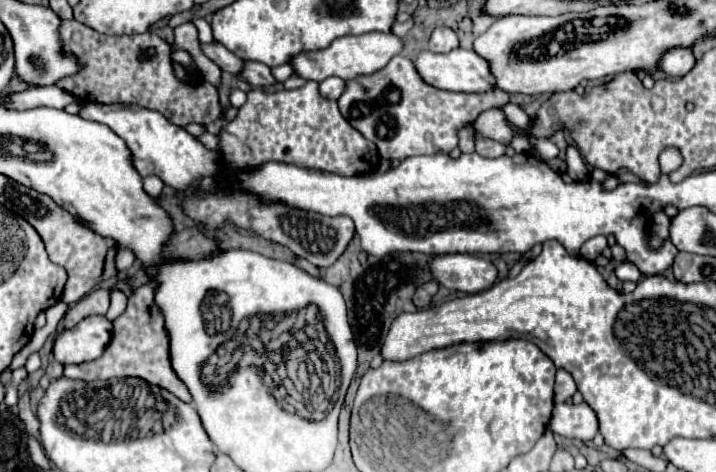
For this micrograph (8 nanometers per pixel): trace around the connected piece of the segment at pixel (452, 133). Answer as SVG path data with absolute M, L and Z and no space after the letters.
M395 55L383 69L371 73L371 75L359 75L351 81L347 81L345 91L337 99L341 115L353 125L365 139L377 145L379 155L383 159L407 159L413 155L429 155L429 153L451 153L457 147L457 129L461 125L467 125L469 121L475 121L483 111L497 109L505 103L509 103L509 93L495 89L489 93L453 93L443 91L437 87L431 87L421 79L417 69L413 69L413 61L409 57Z

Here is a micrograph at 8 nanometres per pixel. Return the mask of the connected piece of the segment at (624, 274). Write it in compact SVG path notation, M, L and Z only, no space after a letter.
M621 263L621 265L617 265L614 272L621 281L639 281L641 279L641 273L633 263Z

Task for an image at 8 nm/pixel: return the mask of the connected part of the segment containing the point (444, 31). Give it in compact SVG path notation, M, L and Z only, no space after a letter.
M435 27L431 39L429 39L429 51L431 53L449 53L459 47L457 35L449 27Z

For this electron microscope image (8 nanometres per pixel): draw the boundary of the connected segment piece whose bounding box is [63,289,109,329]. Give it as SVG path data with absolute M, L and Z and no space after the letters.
M105 289L91 291L81 301L77 301L71 309L67 309L63 325L65 325L65 329L71 329L89 315L105 315L107 309L109 309L109 291L105 291Z

